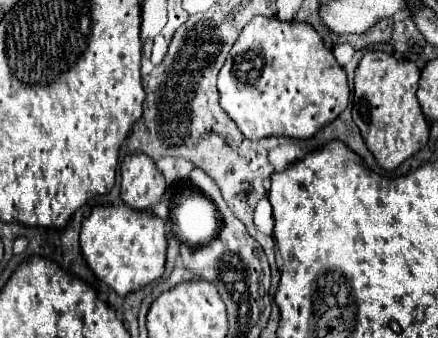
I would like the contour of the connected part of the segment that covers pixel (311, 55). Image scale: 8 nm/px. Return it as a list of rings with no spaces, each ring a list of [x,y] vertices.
[[[254,17],[232,45],[228,59],[218,75],[220,107],[238,125],[248,139],[264,139],[284,135],[294,139],[310,139],[316,131],[332,123],[350,101],[350,87],[344,69],[332,55],[332,49],[318,37],[308,23],[280,21],[276,17]]]

